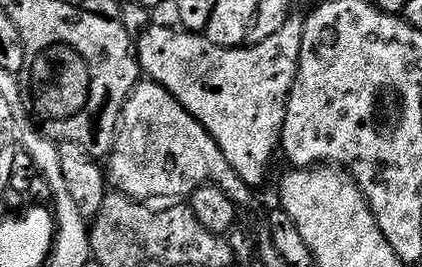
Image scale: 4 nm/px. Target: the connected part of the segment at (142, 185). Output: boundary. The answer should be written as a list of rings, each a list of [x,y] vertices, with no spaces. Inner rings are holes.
[[[141,80],[132,88],[131,93],[127,96],[127,102],[123,106],[119,129],[115,135],[115,149],[111,151],[105,162],[105,177],[112,187],[120,194],[128,194],[129,197],[136,200],[151,200],[147,198],[171,198],[167,200],[187,200],[190,199],[191,193],[199,186],[219,186],[235,201],[236,207],[243,208],[251,202],[252,187],[245,184],[245,180],[241,180],[241,176],[237,176],[237,172],[229,164],[229,160],[225,160],[225,152],[221,152],[221,148],[217,144],[217,140],[213,140],[213,136],[209,136],[209,132],[200,124],[198,120],[189,113],[172,94],[167,91],[161,84],[150,80]]]

